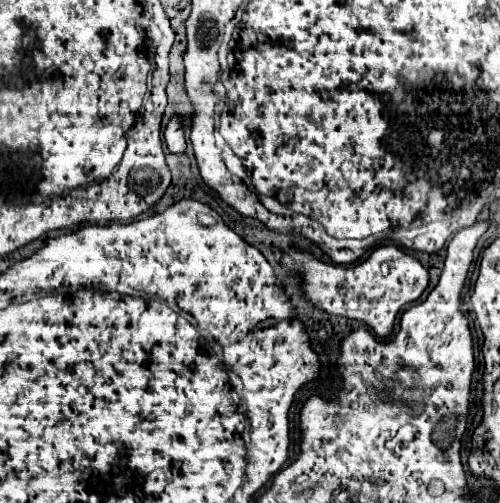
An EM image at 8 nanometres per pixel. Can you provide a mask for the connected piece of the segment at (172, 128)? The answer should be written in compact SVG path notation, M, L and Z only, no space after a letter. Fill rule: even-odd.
M174 114L166 126L166 132L164 132L164 138L166 138L166 144L168 144L168 150L174 152L174 154L180 154L186 150L186 138L184 138L184 120L180 114Z

